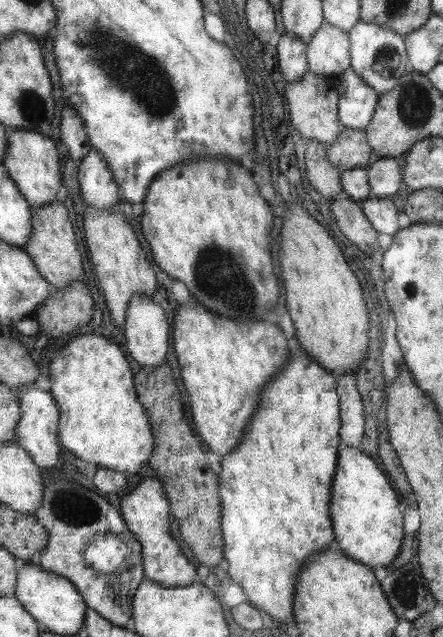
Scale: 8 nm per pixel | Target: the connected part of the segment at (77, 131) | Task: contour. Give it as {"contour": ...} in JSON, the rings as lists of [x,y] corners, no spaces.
{"contour":[[[65,103],[65,107],[60,113],[60,142],[65,145],[73,163],[79,163],[90,149],[89,139],[87,139],[87,133],[85,133],[85,127],[83,127],[79,115],[73,109],[69,109],[69,106],[71,105]]]}

